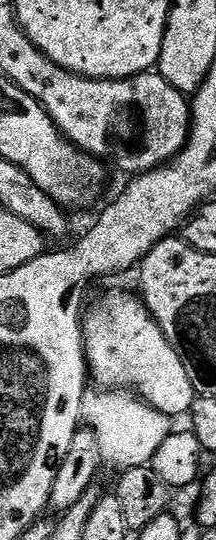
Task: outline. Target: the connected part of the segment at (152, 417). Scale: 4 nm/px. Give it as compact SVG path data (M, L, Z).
M96 391L89 392L84 399L82 421L89 429L95 429L100 459L105 466L115 471L133 469L143 465L151 465L154 451L162 447L172 432L174 432L173 418L167 417L147 401L128 391Z

